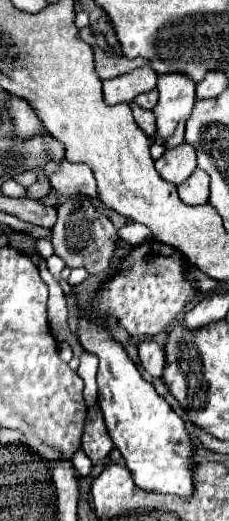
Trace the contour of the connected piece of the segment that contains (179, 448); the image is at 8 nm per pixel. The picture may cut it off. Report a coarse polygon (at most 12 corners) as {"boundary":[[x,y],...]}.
{"boundary":[[105,323],[99,357],[109,435],[145,491],[189,497],[195,445]]}

